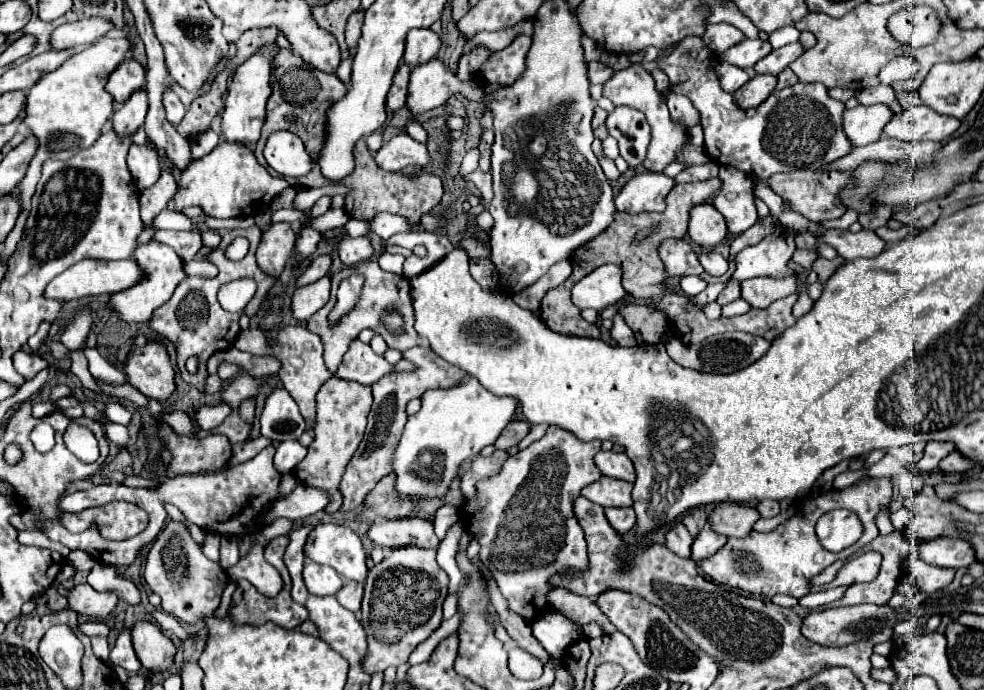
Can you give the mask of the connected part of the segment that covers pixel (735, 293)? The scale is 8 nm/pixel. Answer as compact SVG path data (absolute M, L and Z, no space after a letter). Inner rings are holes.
M731 279L731 281L725 285L725 289L721 291L721 295L719 295L719 303L723 305L723 303L729 303L729 301L735 301L735 299L739 299L739 295L741 295L741 291L739 291L739 283L735 283L735 279Z

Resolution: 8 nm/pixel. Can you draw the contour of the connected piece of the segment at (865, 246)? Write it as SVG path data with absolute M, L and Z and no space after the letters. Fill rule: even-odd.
M861 229L859 233L851 231L825 231L821 235L825 243L835 247L835 251L845 259L857 259L857 257L877 257L885 249L885 241L875 235L875 231Z

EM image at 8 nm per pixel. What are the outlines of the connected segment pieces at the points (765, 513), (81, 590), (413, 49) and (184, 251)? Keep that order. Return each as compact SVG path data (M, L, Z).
M763 501L755 507L761 517L775 517L779 515L779 503L777 501Z
M89 583L75 585L69 591L67 599L73 611L95 619L105 619L117 607L117 601L119 601L115 593L97 593Z
M411 29L407 35L407 45L405 45L405 63L409 67L427 63L431 57L437 55L441 47L439 35L433 33L431 29Z
M201 227L191 231L155 231L153 239L171 245L179 257L191 261L197 255L197 251L203 247L201 233L203 233Z

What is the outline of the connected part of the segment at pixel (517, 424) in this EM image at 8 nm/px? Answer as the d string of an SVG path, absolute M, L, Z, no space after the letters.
M513 421L513 423L509 423L505 427L503 435L497 439L497 443L494 443L494 446L497 449L507 449L511 445L517 445L527 433L529 433L529 423L525 423L525 421Z

